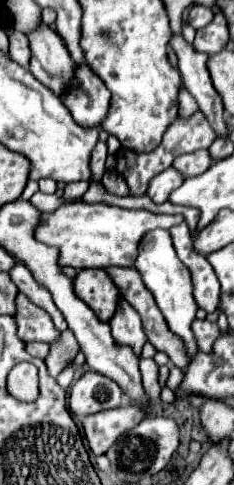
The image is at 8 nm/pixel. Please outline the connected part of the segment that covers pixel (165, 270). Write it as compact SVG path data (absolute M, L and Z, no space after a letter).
M167 229L149 231L149 235L145 235L145 239L141 239L139 255L137 255L133 267L139 271L145 287L153 293L161 313L165 315L169 329L185 341L187 353L193 357L197 353L197 345L195 345L195 339L193 339L191 323L195 321L195 311L199 307L193 299L191 275L189 275L187 267L177 259L177 253L175 253L175 247L173 247L173 241L171 241L171 233Z

